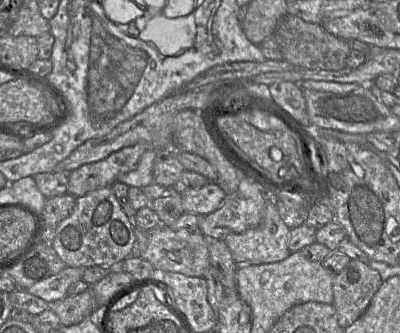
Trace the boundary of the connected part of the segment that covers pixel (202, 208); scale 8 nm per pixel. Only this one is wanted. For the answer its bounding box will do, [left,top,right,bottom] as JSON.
[181,182,225,214]

